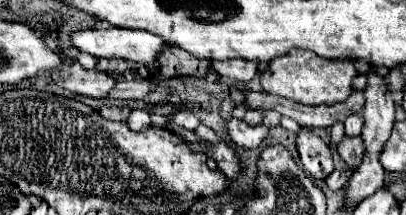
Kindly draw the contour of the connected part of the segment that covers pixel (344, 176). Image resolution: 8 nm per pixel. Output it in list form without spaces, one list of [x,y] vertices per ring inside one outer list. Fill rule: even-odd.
[[[353,167],[353,169],[345,169],[345,171],[333,171],[333,173],[325,179],[327,187],[329,187],[331,191],[339,191],[339,189],[343,189],[343,187],[347,185],[349,177],[353,175],[353,171],[355,171],[355,167]]]

